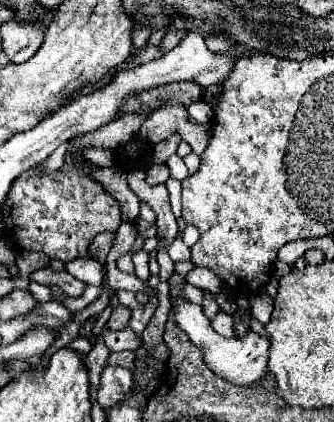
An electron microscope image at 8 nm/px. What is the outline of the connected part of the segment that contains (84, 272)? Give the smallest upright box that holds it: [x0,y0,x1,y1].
[64,259,104,285]

